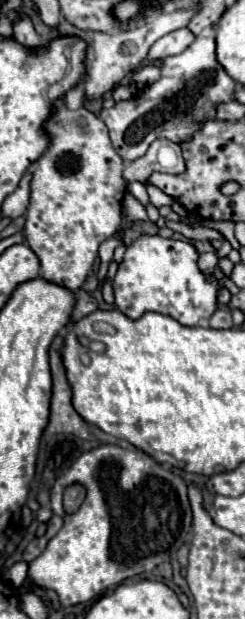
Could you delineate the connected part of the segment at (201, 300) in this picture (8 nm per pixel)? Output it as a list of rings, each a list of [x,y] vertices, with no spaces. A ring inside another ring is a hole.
[[[140,235],[126,247],[118,273],[112,281],[118,311],[130,319],[140,319],[148,311],[170,315],[182,325],[196,327],[200,319],[208,319],[218,309],[220,281],[200,271],[198,249],[190,241],[164,239],[156,235]]]

